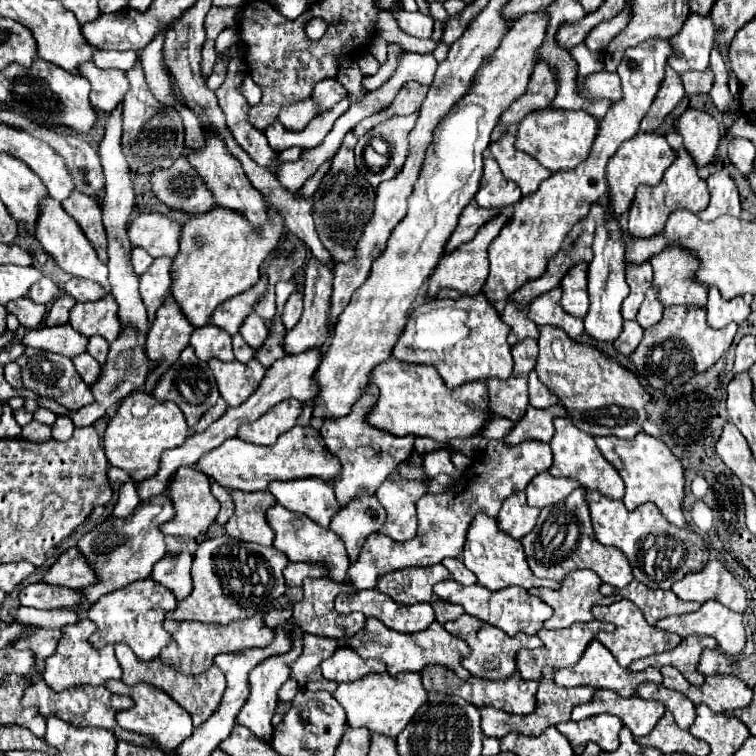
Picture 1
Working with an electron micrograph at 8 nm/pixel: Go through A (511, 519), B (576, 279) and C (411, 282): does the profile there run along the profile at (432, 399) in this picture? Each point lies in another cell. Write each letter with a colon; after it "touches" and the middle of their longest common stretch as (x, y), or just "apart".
A: apart
B: apart
C: touches (373, 368)

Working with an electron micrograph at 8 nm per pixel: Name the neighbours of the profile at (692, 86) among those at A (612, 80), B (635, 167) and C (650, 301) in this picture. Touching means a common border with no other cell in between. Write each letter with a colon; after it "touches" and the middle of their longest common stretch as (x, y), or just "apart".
A: apart
B: apart
C: apart

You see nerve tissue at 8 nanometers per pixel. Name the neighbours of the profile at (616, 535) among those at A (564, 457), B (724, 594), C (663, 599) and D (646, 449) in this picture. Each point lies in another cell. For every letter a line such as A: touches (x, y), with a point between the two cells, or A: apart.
A: touches (603, 494)
B: touches (689, 572)
C: touches (650, 587)
D: touches (659, 511)

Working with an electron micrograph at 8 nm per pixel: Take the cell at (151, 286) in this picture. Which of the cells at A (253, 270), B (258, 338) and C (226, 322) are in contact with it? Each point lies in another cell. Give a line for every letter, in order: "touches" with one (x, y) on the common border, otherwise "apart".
A: touches (171, 275)
B: apart
C: apart

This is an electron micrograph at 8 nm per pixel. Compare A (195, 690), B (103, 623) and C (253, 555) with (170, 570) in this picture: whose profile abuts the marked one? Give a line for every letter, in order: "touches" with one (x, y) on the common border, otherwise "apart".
A: apart
B: touches (165, 587)
C: touches (191, 579)

